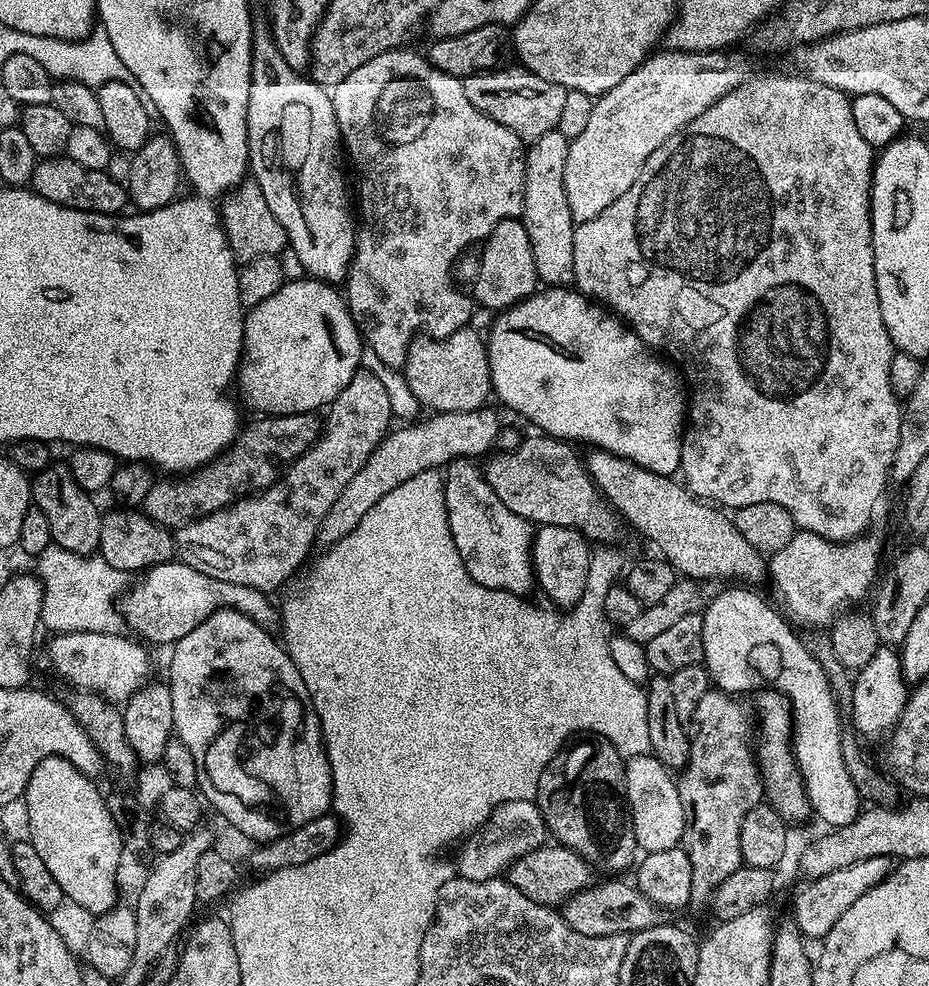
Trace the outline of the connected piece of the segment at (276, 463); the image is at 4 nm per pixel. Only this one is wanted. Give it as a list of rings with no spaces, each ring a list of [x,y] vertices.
[[[312,414],[303,416],[269,416],[267,418],[256,418],[252,425],[245,427],[232,443],[231,448],[219,457],[215,462],[199,469],[198,474],[191,478],[184,478],[179,484],[179,479],[164,478],[164,481],[153,483],[149,493],[142,505],[145,516],[149,516],[156,524],[169,530],[179,530],[192,520],[207,516],[210,512],[217,512],[220,508],[226,508],[233,503],[234,498],[247,498],[259,493],[271,484],[275,484],[288,470],[288,465],[293,464],[307,448],[321,435],[322,424]]]

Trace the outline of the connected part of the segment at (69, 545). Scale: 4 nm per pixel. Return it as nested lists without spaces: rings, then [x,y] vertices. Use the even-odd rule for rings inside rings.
[[[56,462],[43,472],[35,473],[31,486],[33,505],[49,519],[52,543],[79,556],[93,555],[100,546],[102,508],[92,501],[95,500],[93,493],[82,490],[82,486],[74,482],[67,463]]]

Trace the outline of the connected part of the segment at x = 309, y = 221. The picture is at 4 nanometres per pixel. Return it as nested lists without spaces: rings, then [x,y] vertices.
[[[257,31],[252,38],[252,73],[250,74],[250,102],[248,103],[248,162],[250,165],[250,176],[251,179],[254,179],[258,182],[258,186],[262,186],[262,195],[266,198],[266,202],[270,205],[270,211],[273,212],[274,218],[278,218],[278,222],[282,222],[282,230],[286,230],[286,234],[288,235],[288,242],[290,245],[290,252],[293,252],[296,255],[296,260],[301,264],[302,267],[305,268],[307,275],[309,277],[323,280],[325,282],[337,282],[336,280],[343,281],[348,274],[348,265],[352,263],[352,255],[354,254],[354,250],[356,249],[356,233],[358,231],[357,221],[354,219],[354,208],[348,205],[348,184],[344,181],[344,164],[346,168],[346,160],[342,155],[342,141],[340,139],[340,127],[338,126],[338,122],[336,121],[336,115],[334,114],[334,106],[332,105],[332,97],[330,95],[329,89],[325,87],[325,85],[316,83],[315,80],[309,78],[307,75],[301,74],[297,69],[294,69],[289,66],[280,57],[278,54],[278,50],[276,49],[275,44],[272,42],[271,35],[267,31],[260,32]]]

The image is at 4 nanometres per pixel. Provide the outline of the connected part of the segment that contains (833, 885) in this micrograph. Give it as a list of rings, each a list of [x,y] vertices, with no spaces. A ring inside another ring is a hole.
[[[875,856],[862,862],[854,862],[842,870],[834,870],[817,880],[808,880],[805,888],[797,890],[796,901],[792,904],[792,912],[796,915],[794,923],[799,928],[801,936],[827,936],[834,922],[838,922],[838,918],[842,918],[842,914],[846,914],[846,910],[850,910],[850,906],[854,906],[854,902],[858,902],[858,898],[866,894],[866,890],[882,883],[891,874],[893,867],[893,857]]]

